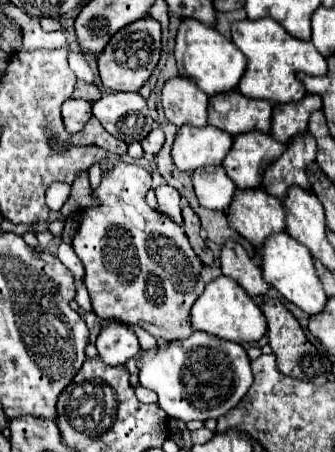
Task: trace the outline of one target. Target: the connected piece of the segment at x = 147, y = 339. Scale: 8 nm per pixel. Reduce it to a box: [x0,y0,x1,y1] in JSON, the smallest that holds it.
[132,326,158,350]

